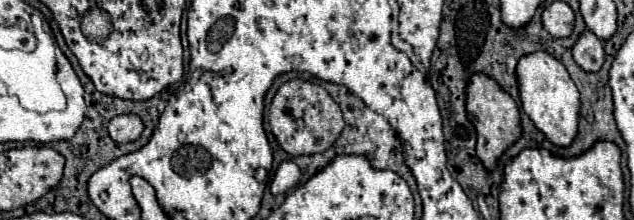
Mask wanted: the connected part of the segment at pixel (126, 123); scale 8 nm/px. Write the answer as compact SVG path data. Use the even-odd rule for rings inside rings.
M125 114L125 116L115 116L107 126L109 136L115 140L115 142L131 142L131 140L137 140L143 126L141 126L141 120L133 114Z

